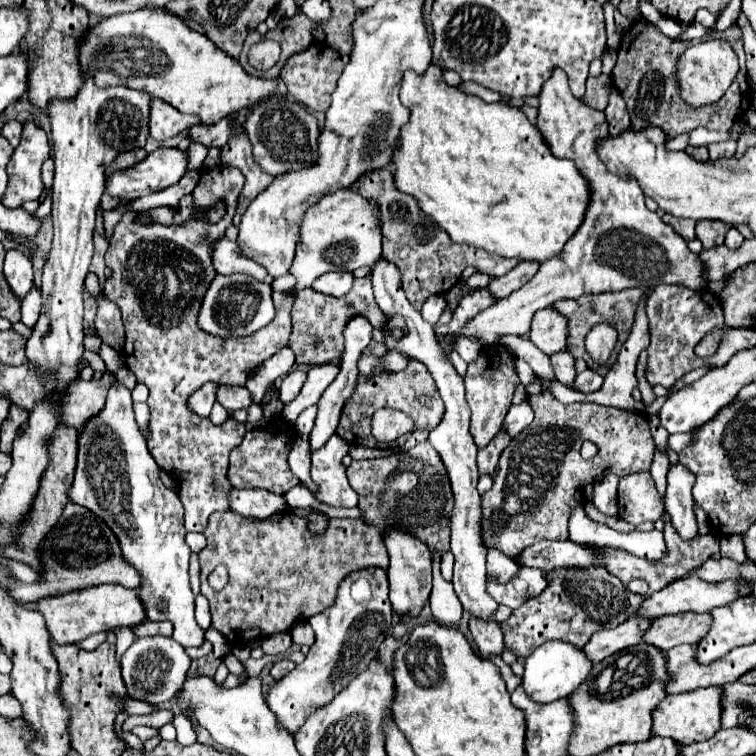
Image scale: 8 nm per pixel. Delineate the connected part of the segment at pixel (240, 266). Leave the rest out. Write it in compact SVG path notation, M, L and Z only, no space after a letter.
M222 238L222 240L212 242L212 260L214 260L214 270L218 274L244 272L244 274L254 276L256 280L268 282L268 272L262 266L258 266L256 262L246 260L240 254L238 244L232 242L232 240L228 240L228 238Z

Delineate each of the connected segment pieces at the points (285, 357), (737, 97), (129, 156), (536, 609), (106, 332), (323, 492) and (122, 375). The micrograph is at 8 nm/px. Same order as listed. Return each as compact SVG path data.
M282 348L278 350L272 358L264 360L250 376L250 380L246 382L246 388L252 392L254 400L252 404L262 404L266 390L270 384L274 384L278 378L286 376L290 372L294 364L294 354L290 348Z
M638 20L622 38L622 44L618 48L618 62L614 66L612 82L620 90L622 98L626 100L632 130L638 132L648 126L662 128L666 138L674 138L678 134L688 134L696 126L706 126L710 130L722 130L730 132L732 122L736 116L744 114L750 106L752 90L746 82L746 68L740 66L736 80L728 88L728 92L710 106L692 108L686 102L678 98L678 84L676 84L676 60L682 50L686 50L692 42L676 42L666 36L662 36L648 20Z
M134 148L134 150L130 150L130 152L124 152L122 156L118 156L118 160L114 160L114 164L110 164L110 168L108 168L106 172L108 172L108 176L110 176L110 174L114 174L114 172L118 172L118 170L124 170L124 168L128 168L128 166L132 166L132 164L142 162L144 156L146 156L146 150L144 150L144 148Z
M600 566L590 568L558 568L546 574L550 582L540 596L526 600L512 616L502 622L504 644L518 658L528 658L540 644L548 640L566 640L582 648L596 630L616 628L636 614L642 596L632 594L616 576Z
M90 274L86 278L86 288L96 298L96 304L98 304L96 332L100 336L100 340L106 342L108 346L112 346L114 350L122 350L126 336L124 336L124 324L122 324L120 308L104 296L104 292L100 290L98 278L94 274Z
M332 436L324 448L316 450L312 454L312 480L318 486L318 492L314 494L320 502L326 502L330 506L358 506L358 496L348 484L346 468L342 464L342 458L348 454L350 446L346 440L340 440L340 436Z
M126 366L122 367L115 374L117 381L128 388L130 391L133 390L133 388L136 386L136 376Z

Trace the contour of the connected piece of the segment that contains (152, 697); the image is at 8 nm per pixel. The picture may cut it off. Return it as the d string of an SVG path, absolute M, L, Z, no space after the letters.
M146 636L134 640L134 644L122 654L120 664L128 698L162 706L178 694L178 688L182 688L182 680L190 668L190 658L176 640L168 636Z

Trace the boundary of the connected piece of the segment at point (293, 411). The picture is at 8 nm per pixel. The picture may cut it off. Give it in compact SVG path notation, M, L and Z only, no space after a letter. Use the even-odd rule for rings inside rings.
M330 362L330 364L322 364L322 366L310 368L310 370L308 370L308 380L306 380L302 392L300 392L290 404L286 404L286 406L282 408L280 416L282 416L288 424L292 424L304 408L308 408L308 406L312 406L312 404L318 402L318 398L320 398L322 392L328 388L328 384L336 378L336 374L338 374L338 366L332 364L332 362Z

